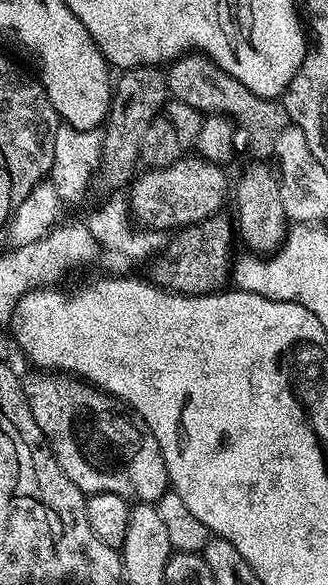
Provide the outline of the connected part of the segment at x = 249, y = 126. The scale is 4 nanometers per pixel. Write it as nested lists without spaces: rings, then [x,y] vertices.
[[[187,53],[173,60],[165,72],[165,77],[167,92],[173,98],[184,101],[184,105],[192,105],[192,109],[201,111],[203,116],[225,115],[241,134],[242,131],[246,134],[246,143],[254,155],[261,151],[269,152],[276,137],[288,126],[286,110],[281,102],[252,93],[252,89],[240,85],[236,77],[217,67],[207,55]]]

